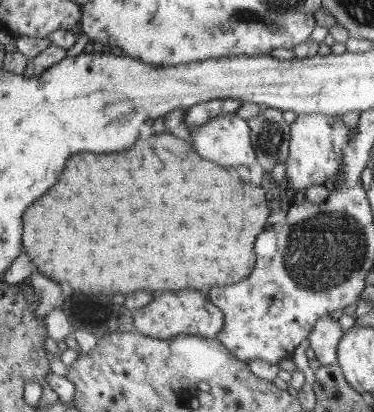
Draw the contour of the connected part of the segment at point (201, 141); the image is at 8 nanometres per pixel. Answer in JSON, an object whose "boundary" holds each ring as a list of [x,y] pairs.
{"boundary":[[[237,113],[219,115],[211,121],[207,121],[201,127],[188,127],[191,134],[191,146],[197,147],[197,151],[211,161],[217,161],[217,165],[223,167],[236,167],[237,165],[253,165],[258,163],[258,151],[252,143],[252,129],[248,120],[241,119]]]}

